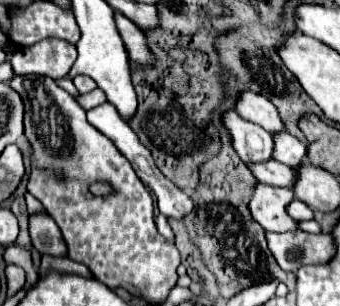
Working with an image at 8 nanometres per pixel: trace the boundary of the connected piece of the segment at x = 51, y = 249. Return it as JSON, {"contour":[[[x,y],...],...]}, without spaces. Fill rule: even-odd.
{"contour":[[[35,214],[29,218],[29,232],[33,246],[47,256],[67,256],[67,244],[51,216],[47,214]]]}

